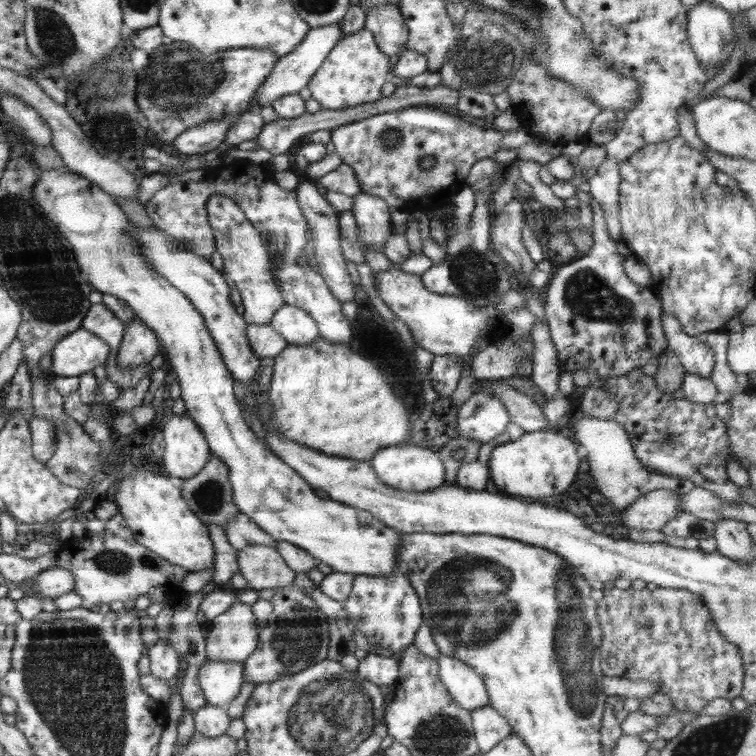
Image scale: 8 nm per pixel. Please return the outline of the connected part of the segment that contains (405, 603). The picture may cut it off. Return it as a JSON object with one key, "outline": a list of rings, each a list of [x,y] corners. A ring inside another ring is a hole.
{"outline":[[[397,570],[388,576],[355,575],[352,590],[342,604],[353,628],[362,632],[370,645],[380,645],[394,653],[413,644],[423,622],[420,600],[413,583]]]}

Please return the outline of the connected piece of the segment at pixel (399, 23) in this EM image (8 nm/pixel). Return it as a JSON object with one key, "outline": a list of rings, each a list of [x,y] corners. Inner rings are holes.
{"outline":[[[384,3],[380,7],[372,7],[365,16],[364,28],[372,31],[376,44],[388,58],[407,50],[409,28],[399,5]]]}

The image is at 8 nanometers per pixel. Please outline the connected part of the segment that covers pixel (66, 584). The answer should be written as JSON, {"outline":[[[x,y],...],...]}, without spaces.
{"outline":[[[56,566],[43,570],[34,577],[36,583],[25,586],[27,594],[34,594],[45,599],[56,599],[62,594],[74,590],[72,572]]]}

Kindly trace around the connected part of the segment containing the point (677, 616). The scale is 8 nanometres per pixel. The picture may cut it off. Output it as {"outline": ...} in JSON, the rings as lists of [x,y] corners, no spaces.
{"outline":[[[616,587],[612,589],[603,589],[603,598],[597,602],[596,609],[596,621],[599,623],[601,629],[601,644],[598,651],[598,656],[601,659],[601,672],[603,676],[612,677],[626,677],[629,680],[638,682],[639,680],[650,680],[651,682],[660,682],[660,693],[664,693],[667,697],[670,697],[674,706],[674,714],[682,712],[683,710],[691,712],[701,712],[702,708],[715,700],[716,698],[726,698],[732,701],[736,697],[740,696],[743,690],[743,678],[744,670],[742,663],[742,656],[736,646],[730,644],[728,640],[716,629],[716,626],[712,620],[710,611],[706,606],[702,597],[695,592],[686,590],[684,588],[662,588],[657,587],[654,590],[648,589],[648,587],[642,590],[634,589],[632,587],[622,590]]]}

